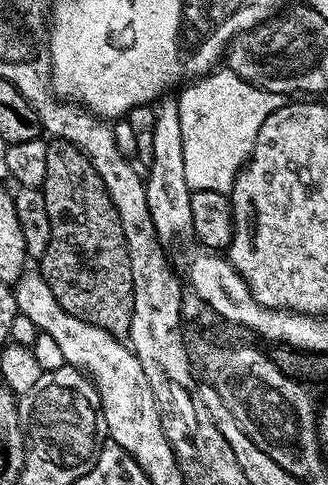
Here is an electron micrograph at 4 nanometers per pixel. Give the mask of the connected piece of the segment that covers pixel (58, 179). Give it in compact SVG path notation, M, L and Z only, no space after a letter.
M55 139L48 141L46 151L46 179L42 186L46 199L46 215L50 215L50 243L44 254L38 258L38 272L46 279L54 299L70 315L91 325L97 325L123 338L128 332L134 311L134 295L130 279L130 251L126 247L126 235L122 223L98 171L90 159L78 147Z

